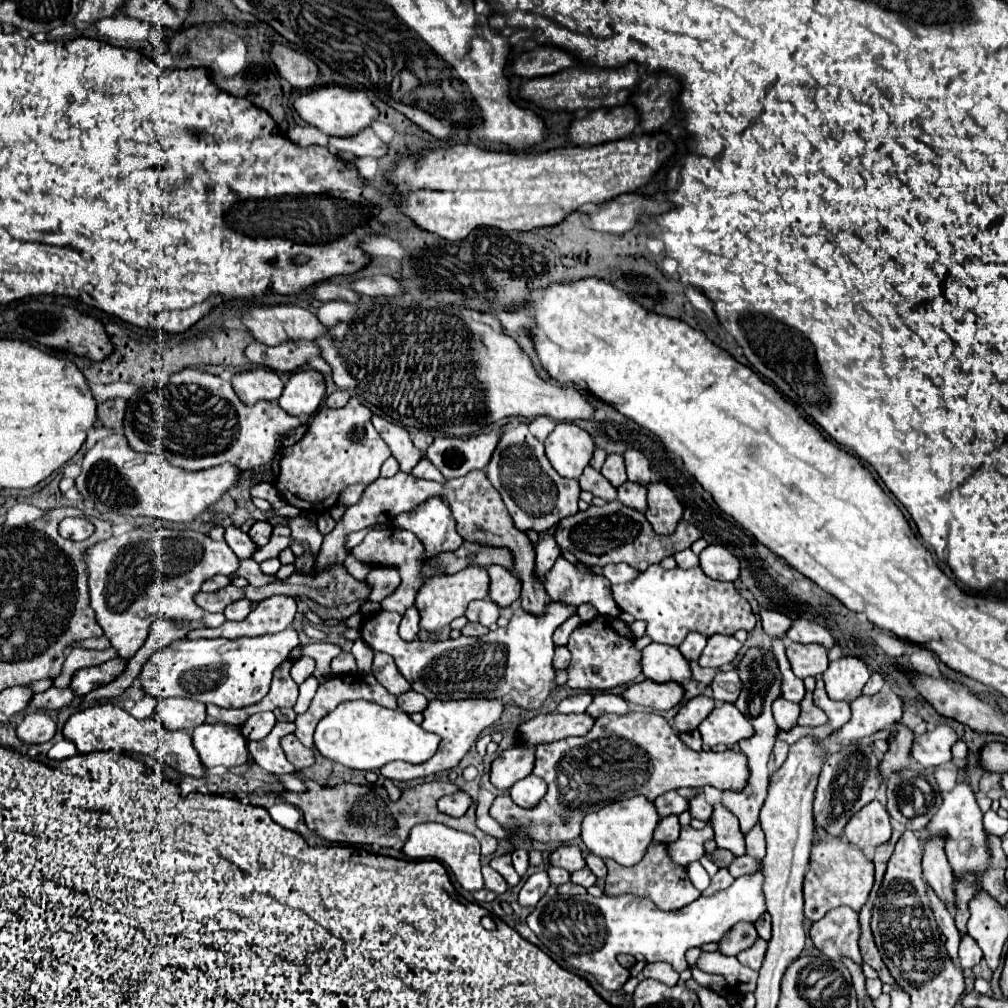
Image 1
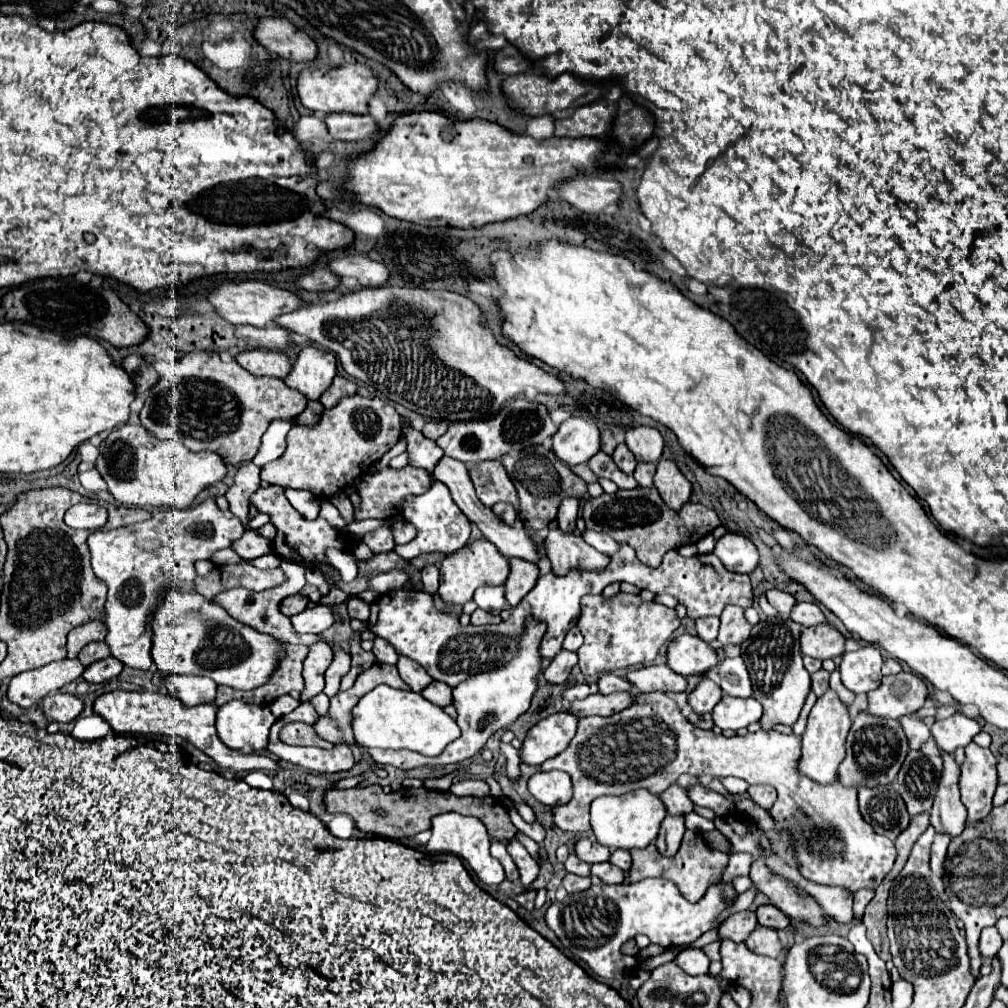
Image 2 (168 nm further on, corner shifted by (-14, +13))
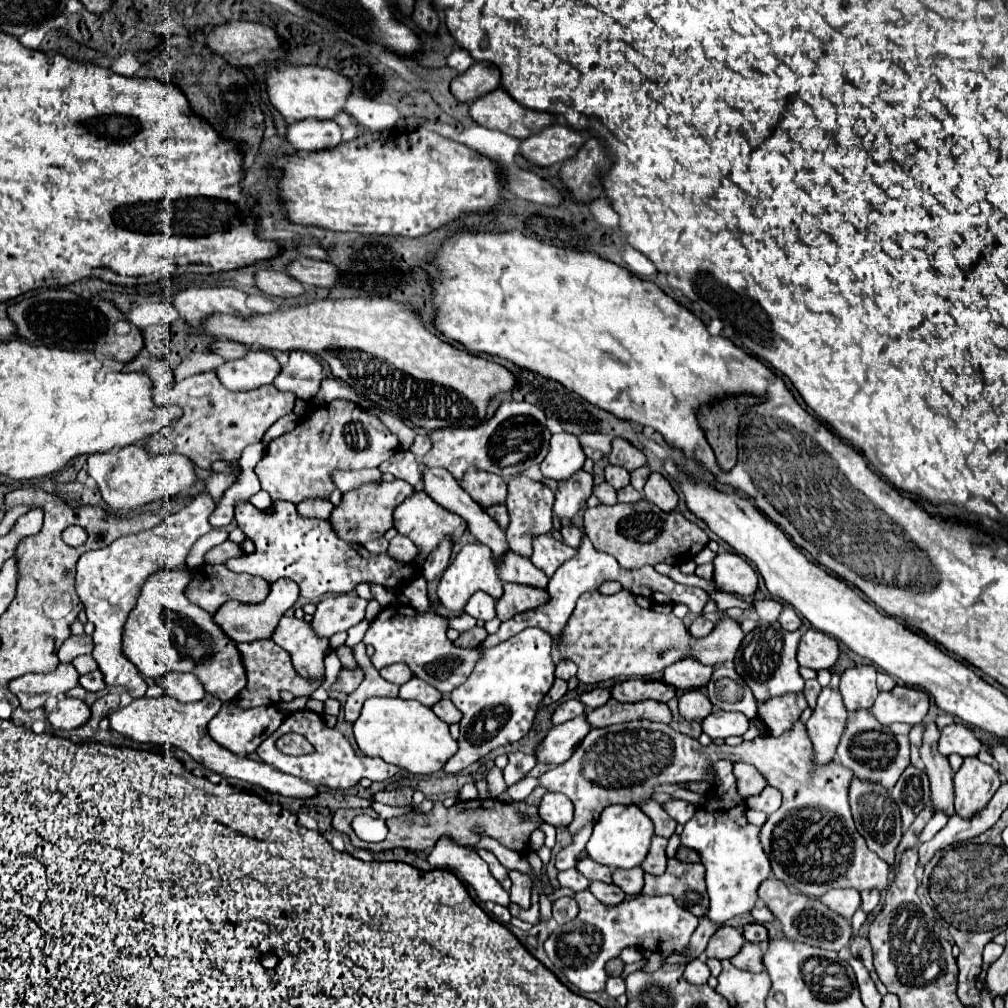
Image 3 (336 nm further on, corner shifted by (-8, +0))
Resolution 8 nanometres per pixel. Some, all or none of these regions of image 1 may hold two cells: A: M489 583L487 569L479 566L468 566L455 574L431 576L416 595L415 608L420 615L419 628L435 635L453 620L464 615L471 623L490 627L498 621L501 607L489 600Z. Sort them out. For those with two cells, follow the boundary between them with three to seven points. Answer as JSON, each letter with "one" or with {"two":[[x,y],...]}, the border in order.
{"A":{"two":[[487,597],[473,599],[467,605],[464,611],[465,614]]}}

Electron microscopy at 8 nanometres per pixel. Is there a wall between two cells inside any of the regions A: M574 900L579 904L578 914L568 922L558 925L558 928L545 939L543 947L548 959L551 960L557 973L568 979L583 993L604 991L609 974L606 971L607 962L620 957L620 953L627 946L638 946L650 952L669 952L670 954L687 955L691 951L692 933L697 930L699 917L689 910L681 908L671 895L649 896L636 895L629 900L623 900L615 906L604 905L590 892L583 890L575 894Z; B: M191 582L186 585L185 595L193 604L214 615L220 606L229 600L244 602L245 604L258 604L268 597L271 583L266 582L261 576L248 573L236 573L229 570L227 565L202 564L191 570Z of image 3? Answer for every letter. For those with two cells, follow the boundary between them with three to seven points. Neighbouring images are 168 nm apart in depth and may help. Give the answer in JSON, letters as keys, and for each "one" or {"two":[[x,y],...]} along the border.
{"A":"one","B":"one"}

